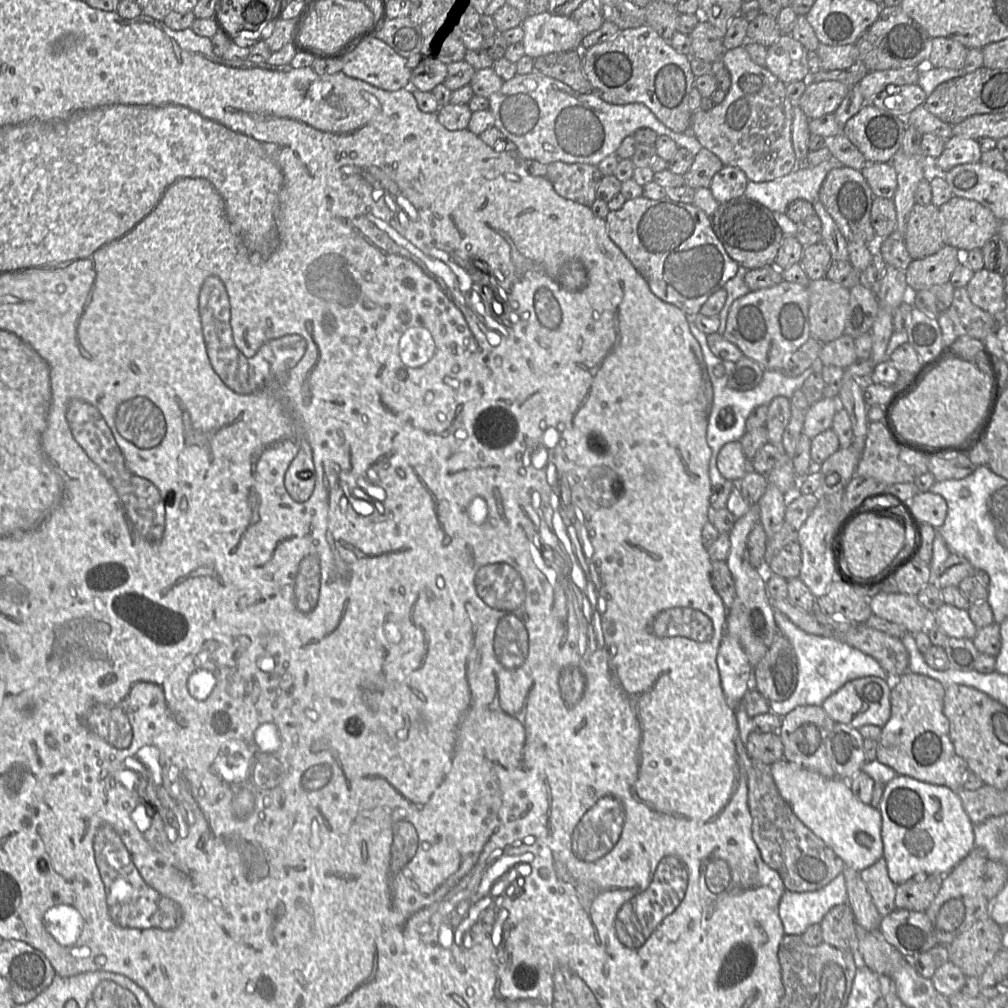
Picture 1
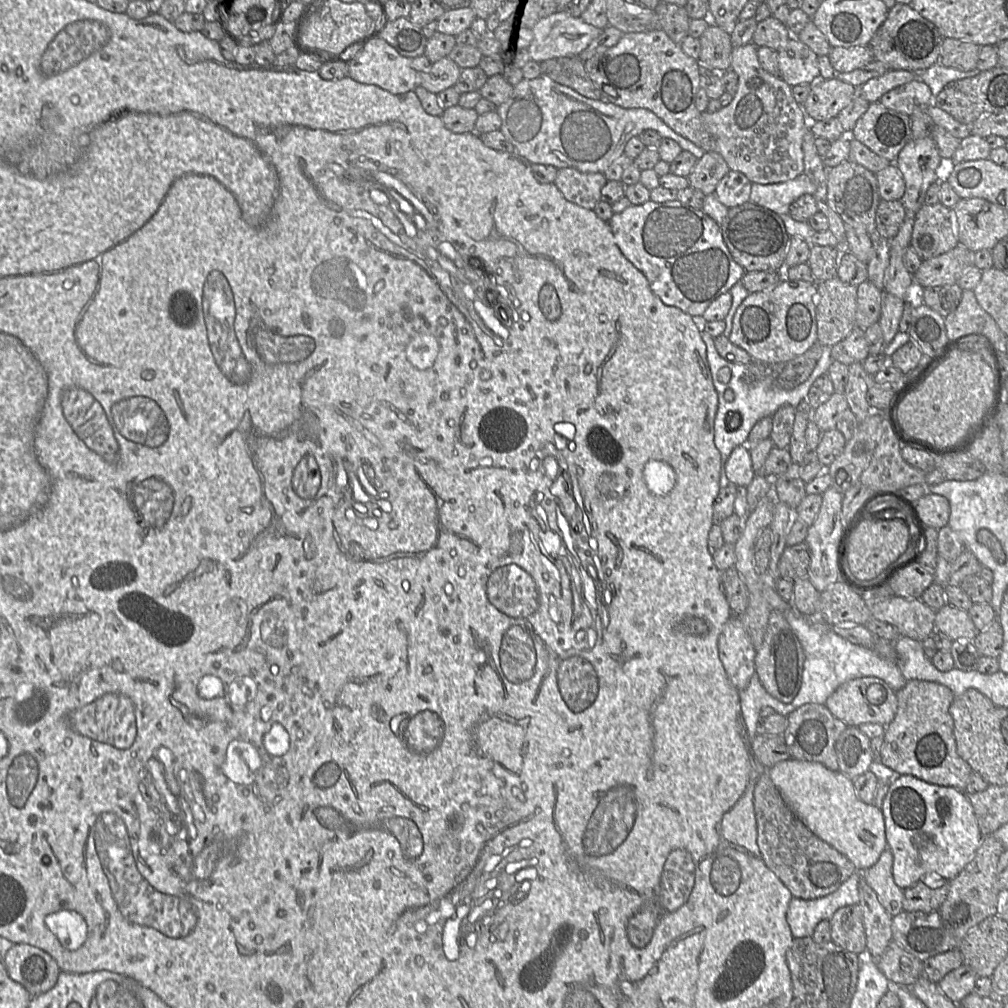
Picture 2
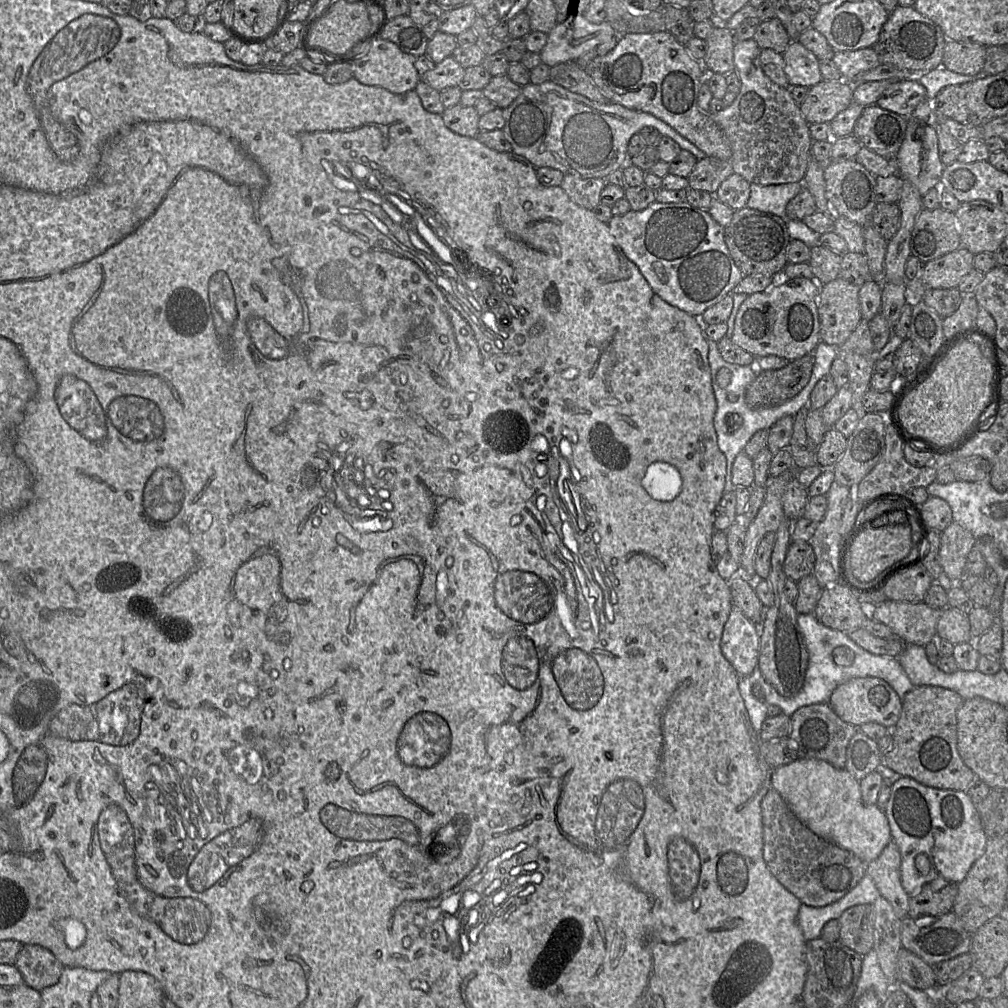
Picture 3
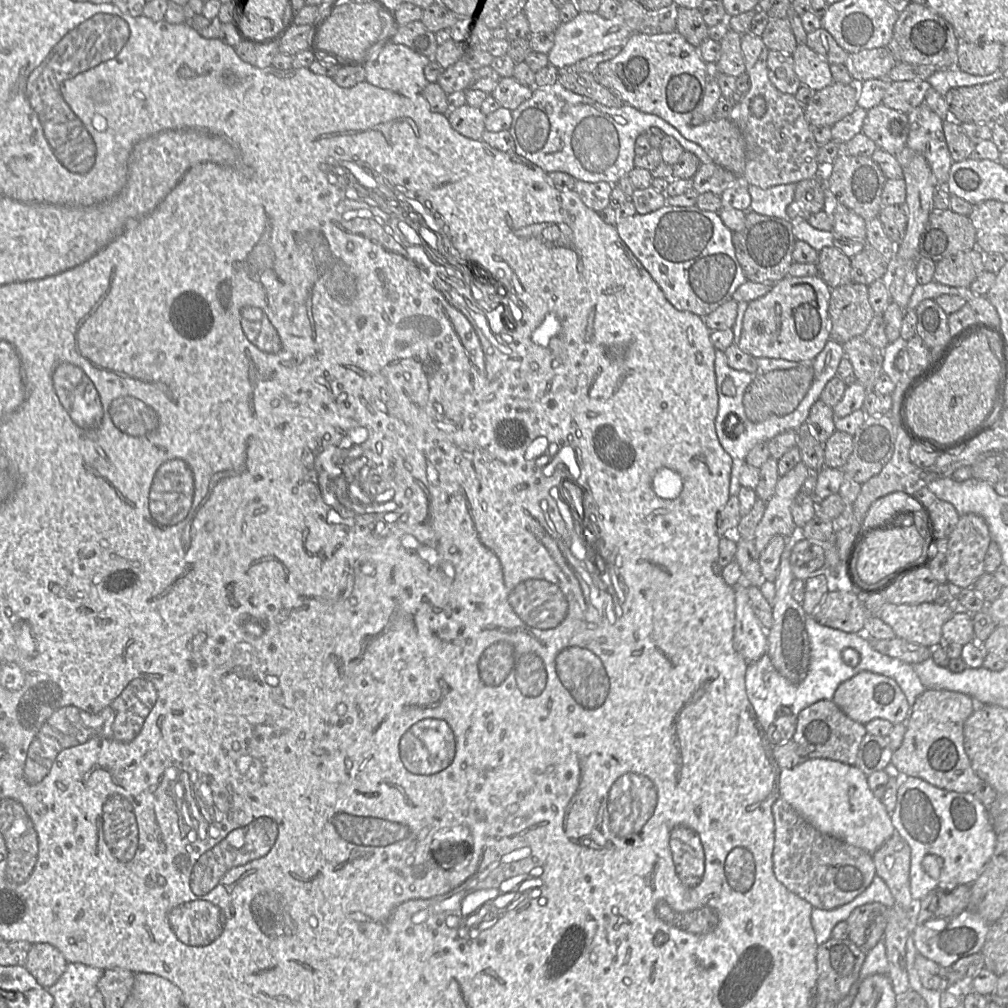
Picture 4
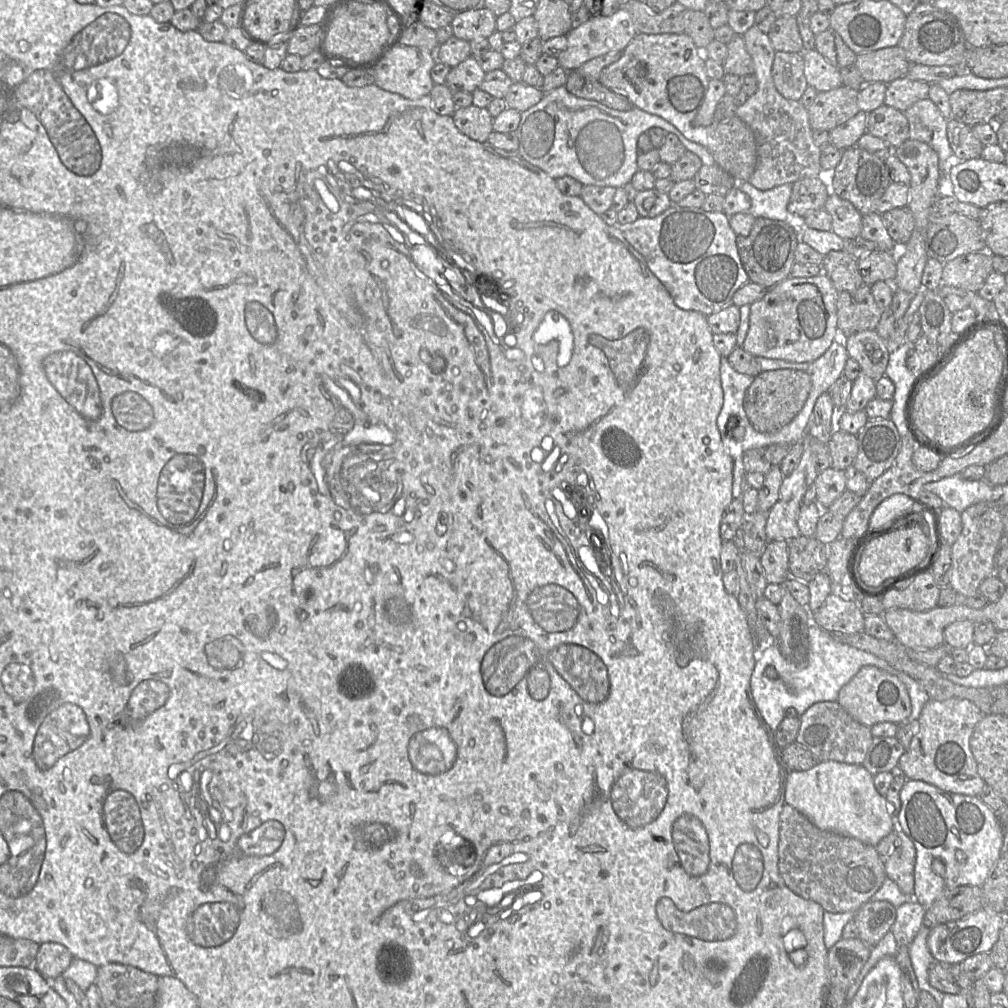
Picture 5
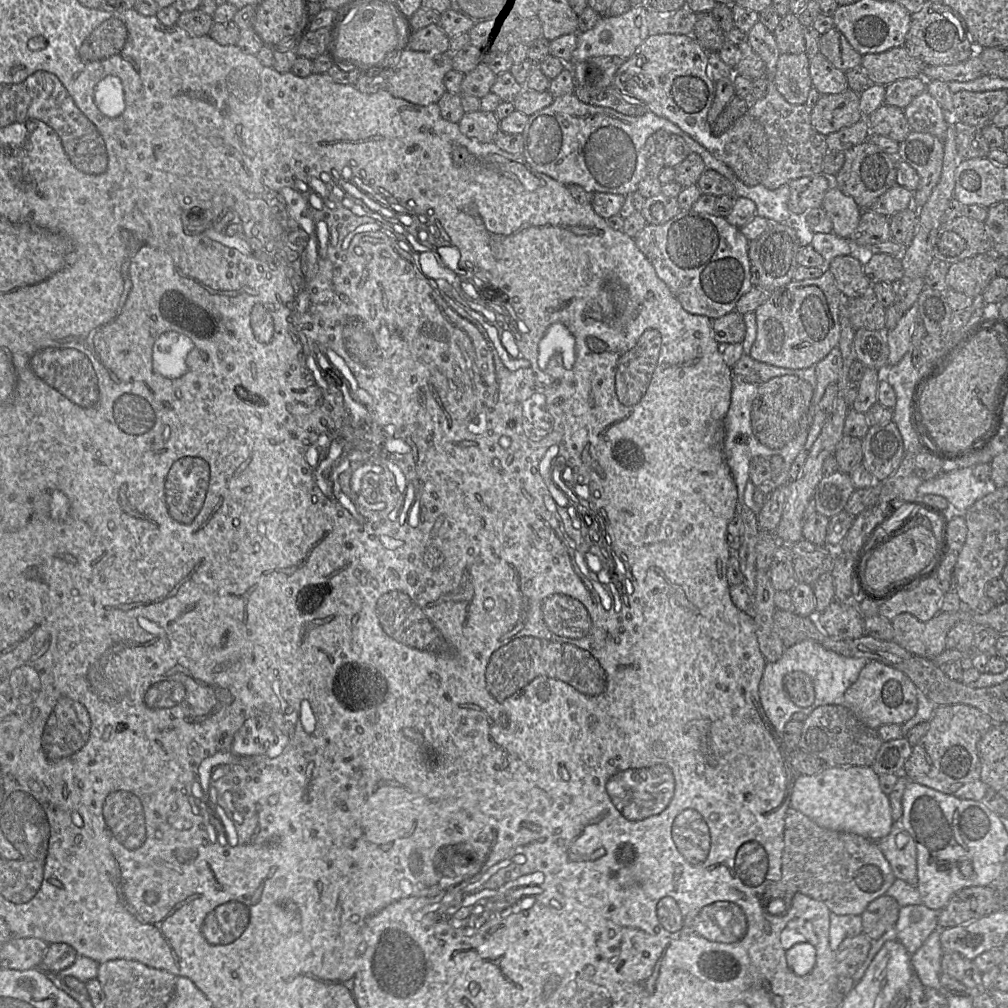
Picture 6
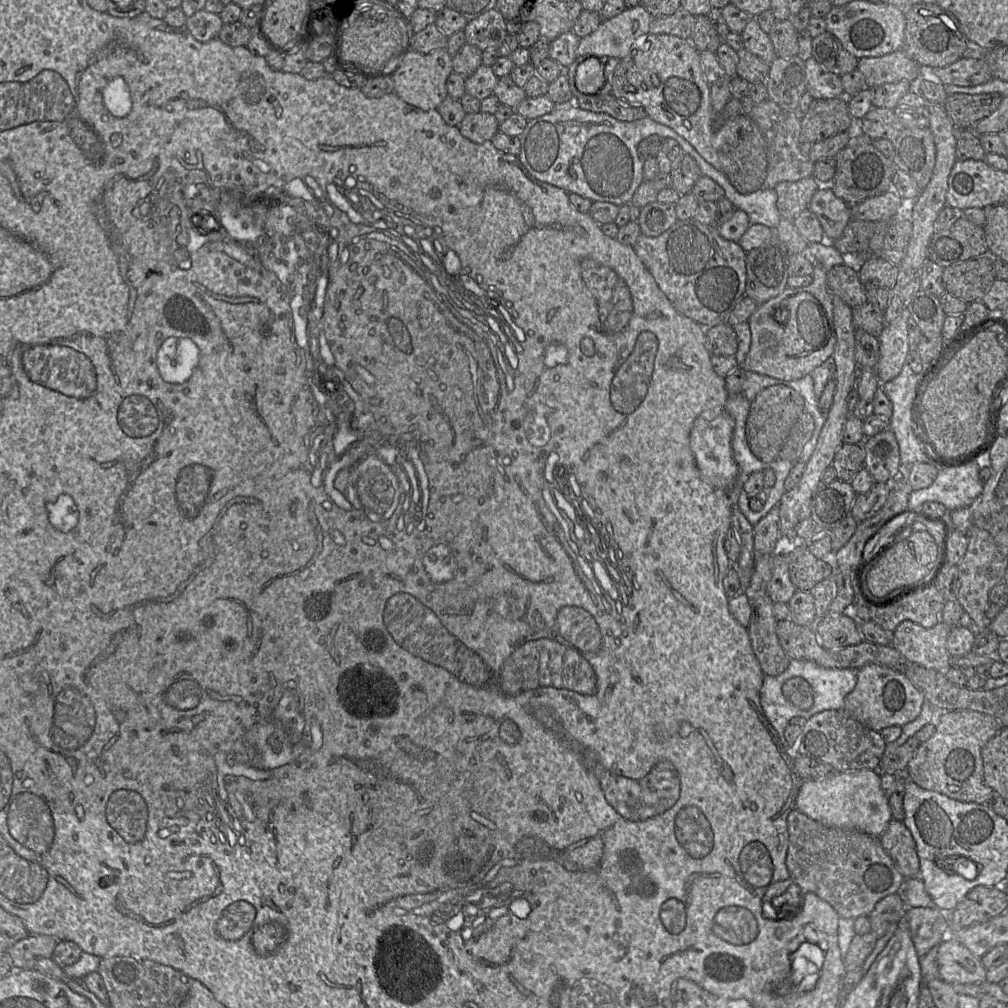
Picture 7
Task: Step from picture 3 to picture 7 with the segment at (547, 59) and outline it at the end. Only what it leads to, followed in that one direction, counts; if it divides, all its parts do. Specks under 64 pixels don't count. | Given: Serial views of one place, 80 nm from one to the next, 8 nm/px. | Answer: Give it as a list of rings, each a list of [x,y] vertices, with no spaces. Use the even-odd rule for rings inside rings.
[[[640,5],[626,8],[619,15],[603,20],[593,33],[580,38],[577,58],[626,57],[637,40],[649,34],[652,20],[652,15]]]

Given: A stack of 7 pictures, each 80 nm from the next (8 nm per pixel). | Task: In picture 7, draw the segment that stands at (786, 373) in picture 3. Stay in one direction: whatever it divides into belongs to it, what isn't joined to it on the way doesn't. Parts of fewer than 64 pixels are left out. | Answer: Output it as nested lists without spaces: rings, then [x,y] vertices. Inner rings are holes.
[[[776,384],[760,391],[751,401],[746,419],[746,440],[753,453],[763,461],[780,459],[780,451],[798,415],[806,410],[804,398],[794,388],[785,384]]]

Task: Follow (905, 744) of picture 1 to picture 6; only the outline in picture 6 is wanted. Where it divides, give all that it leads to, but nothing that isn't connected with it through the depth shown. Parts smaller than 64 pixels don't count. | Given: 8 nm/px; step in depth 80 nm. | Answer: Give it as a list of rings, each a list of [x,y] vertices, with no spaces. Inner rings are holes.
[[[966,704],[936,706],[929,729],[912,747],[903,769],[910,782],[918,783],[958,798],[980,801],[988,786],[981,780],[977,744],[994,724],[981,710]]]

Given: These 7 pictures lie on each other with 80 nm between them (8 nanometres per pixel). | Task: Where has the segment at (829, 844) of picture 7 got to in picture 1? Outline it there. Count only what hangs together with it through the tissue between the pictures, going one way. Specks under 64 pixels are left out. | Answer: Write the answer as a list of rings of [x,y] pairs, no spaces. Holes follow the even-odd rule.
[[[752,759],[748,770],[747,802],[752,817],[752,837],[762,860],[781,877],[786,890],[816,891],[843,872],[844,861],[793,813],[778,792],[770,765]]]

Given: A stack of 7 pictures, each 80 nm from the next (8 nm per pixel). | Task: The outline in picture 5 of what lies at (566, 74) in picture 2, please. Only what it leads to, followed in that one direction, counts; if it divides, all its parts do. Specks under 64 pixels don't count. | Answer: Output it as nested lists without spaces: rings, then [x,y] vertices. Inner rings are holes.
[[[577,70],[568,72],[565,87],[576,97],[595,100],[615,110],[627,111],[633,107],[625,96],[605,87],[596,79],[580,74]]]

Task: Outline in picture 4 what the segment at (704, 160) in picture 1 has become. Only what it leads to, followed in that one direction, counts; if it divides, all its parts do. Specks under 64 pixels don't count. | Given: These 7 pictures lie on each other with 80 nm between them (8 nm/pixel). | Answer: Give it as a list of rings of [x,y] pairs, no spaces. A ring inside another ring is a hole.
[[[711,162],[701,163],[693,176],[693,188],[699,193],[711,192],[721,195],[736,179],[729,170]]]

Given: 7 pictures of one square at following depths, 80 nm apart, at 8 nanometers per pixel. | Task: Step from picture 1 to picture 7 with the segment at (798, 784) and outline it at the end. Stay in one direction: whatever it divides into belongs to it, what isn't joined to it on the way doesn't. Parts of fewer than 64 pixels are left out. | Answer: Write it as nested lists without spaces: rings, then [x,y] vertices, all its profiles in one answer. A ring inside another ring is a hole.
[[[878,770],[832,772],[815,780],[804,780],[795,800],[795,809],[828,827],[860,831],[880,837],[892,819],[888,798],[882,792]]]

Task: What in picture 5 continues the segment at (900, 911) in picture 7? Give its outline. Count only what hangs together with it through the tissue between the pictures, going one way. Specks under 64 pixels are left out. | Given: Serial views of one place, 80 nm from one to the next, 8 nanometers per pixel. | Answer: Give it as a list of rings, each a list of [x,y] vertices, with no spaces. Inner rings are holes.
[[[869,901],[854,915],[858,936],[870,948],[890,931],[896,919],[896,908],[887,901]]]

